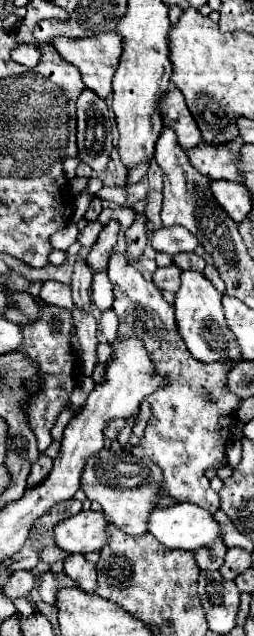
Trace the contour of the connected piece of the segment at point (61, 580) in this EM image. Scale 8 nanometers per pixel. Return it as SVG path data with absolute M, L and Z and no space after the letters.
M44 573L40 577L40 597L44 603L56 607L56 595L58 595L58 589L64 589L64 587L76 587L74 581L66 575L66 573Z

